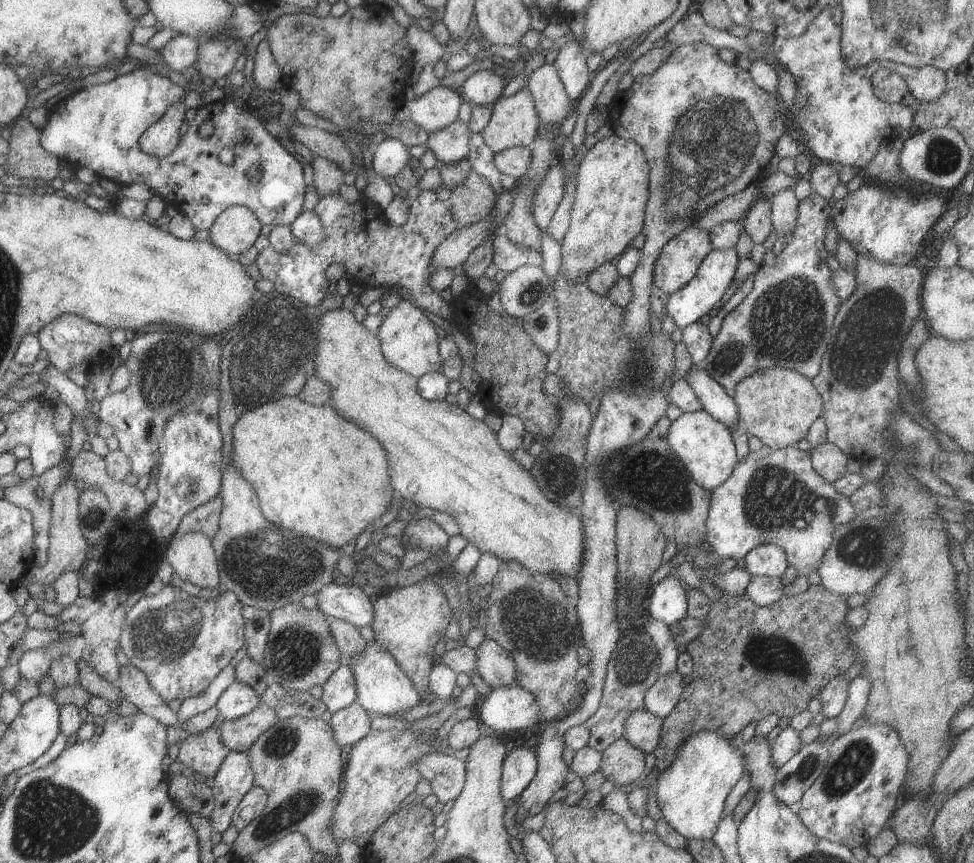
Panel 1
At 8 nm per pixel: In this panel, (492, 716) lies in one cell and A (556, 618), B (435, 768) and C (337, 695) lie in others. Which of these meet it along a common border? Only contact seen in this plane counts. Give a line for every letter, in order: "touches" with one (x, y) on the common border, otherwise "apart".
A: touches (534, 699)
B: apart
C: apart

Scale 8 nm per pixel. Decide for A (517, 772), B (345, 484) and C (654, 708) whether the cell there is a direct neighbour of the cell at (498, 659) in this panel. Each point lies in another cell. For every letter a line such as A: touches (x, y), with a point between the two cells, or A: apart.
A: apart
B: apart
C: apart

